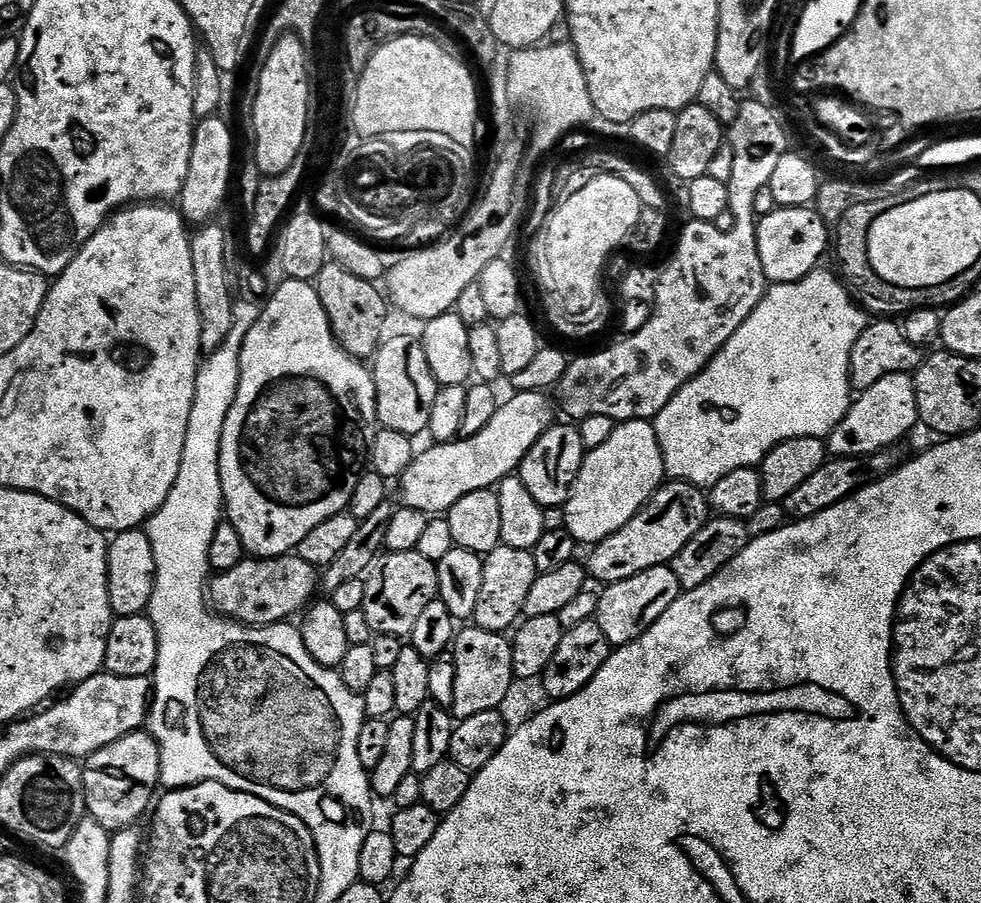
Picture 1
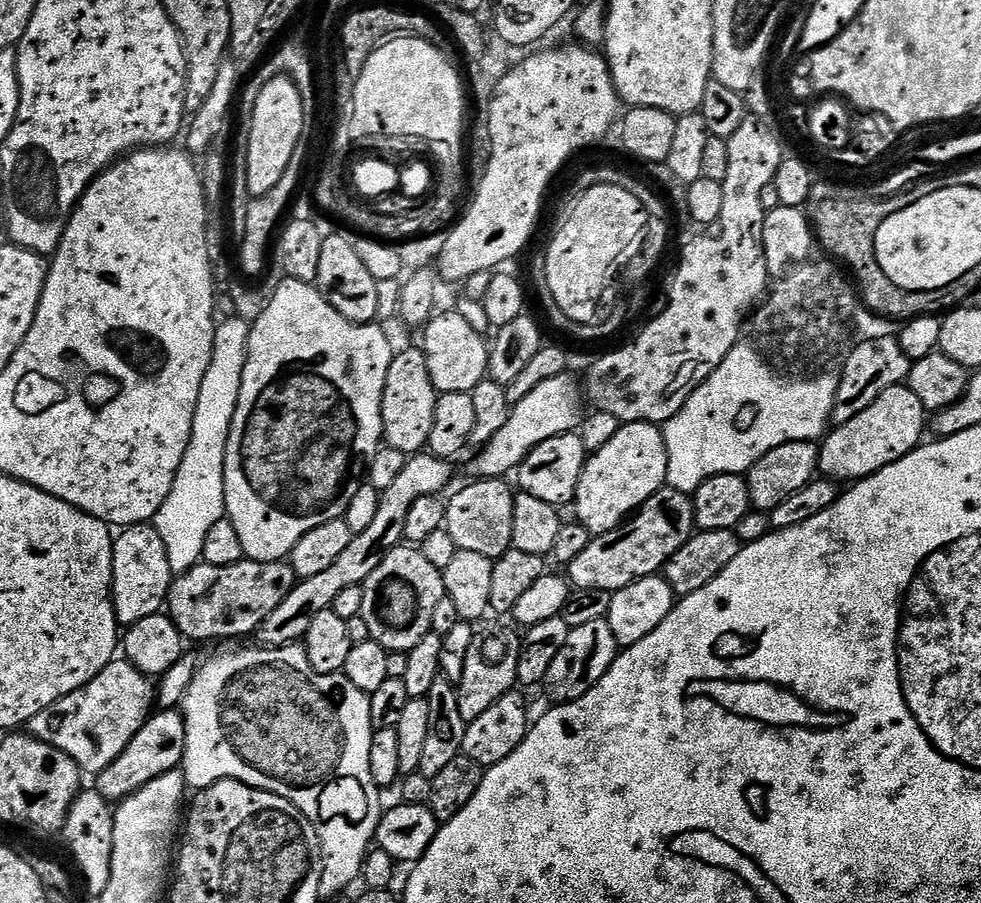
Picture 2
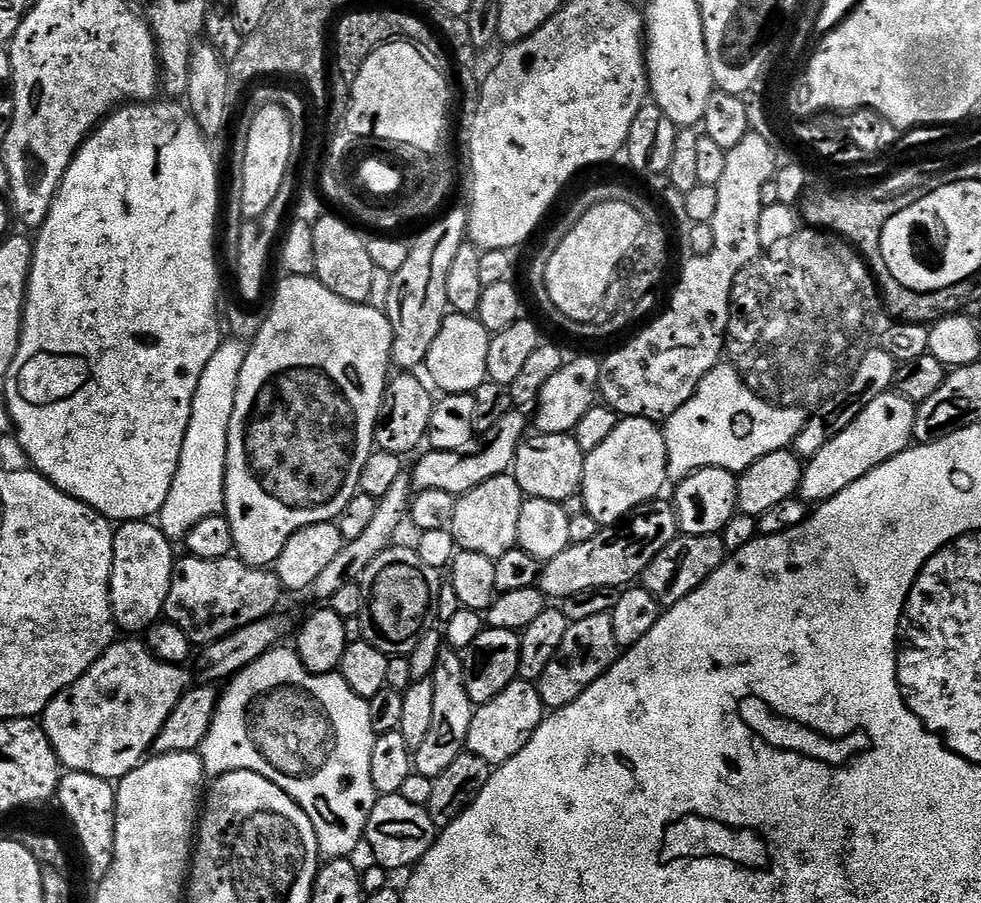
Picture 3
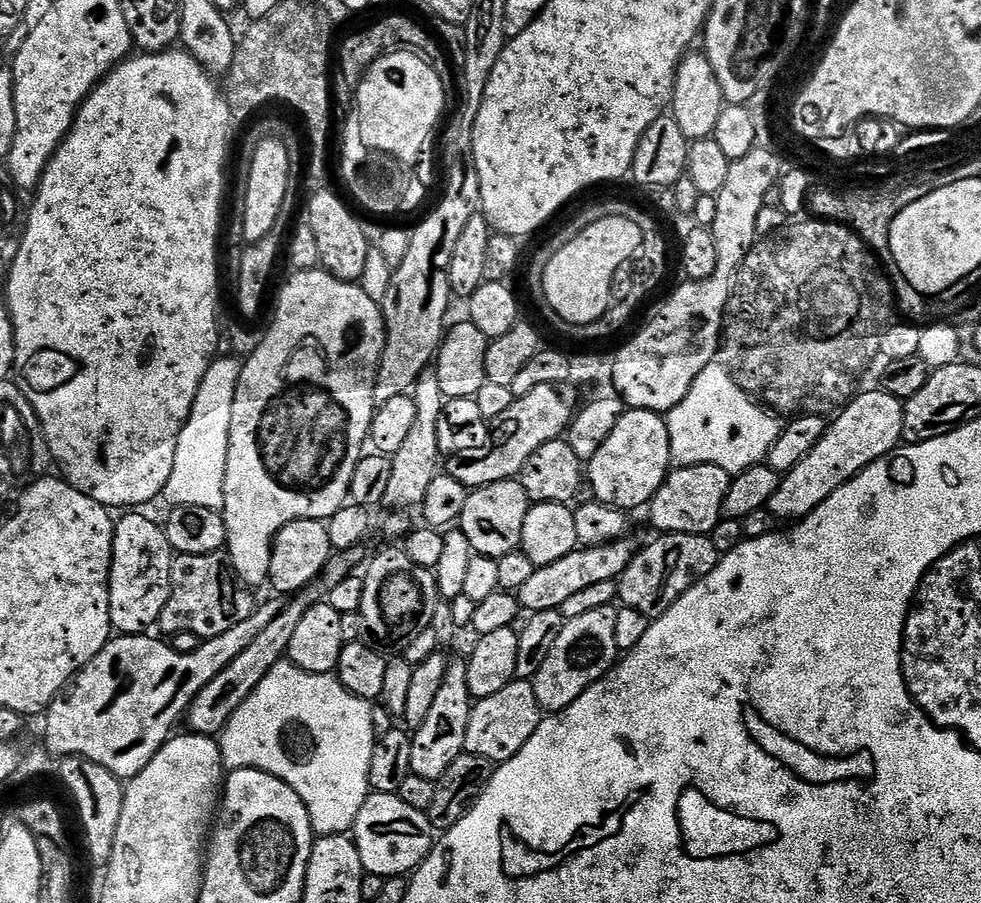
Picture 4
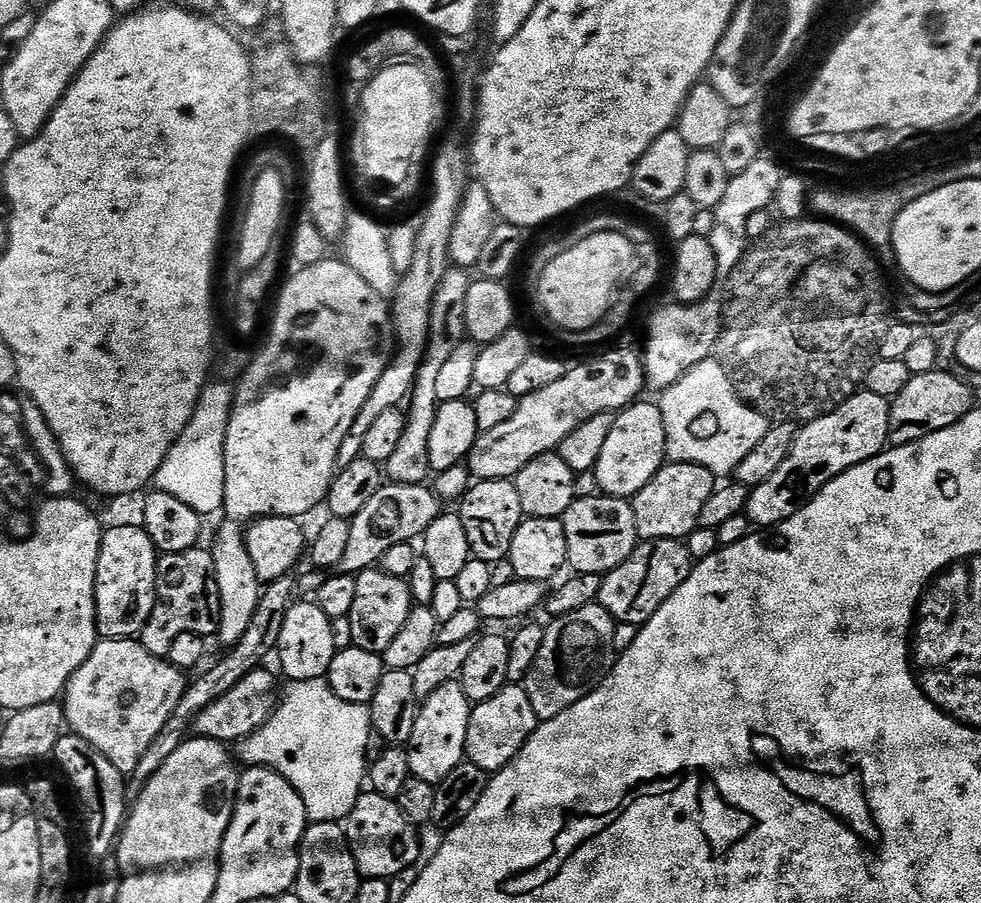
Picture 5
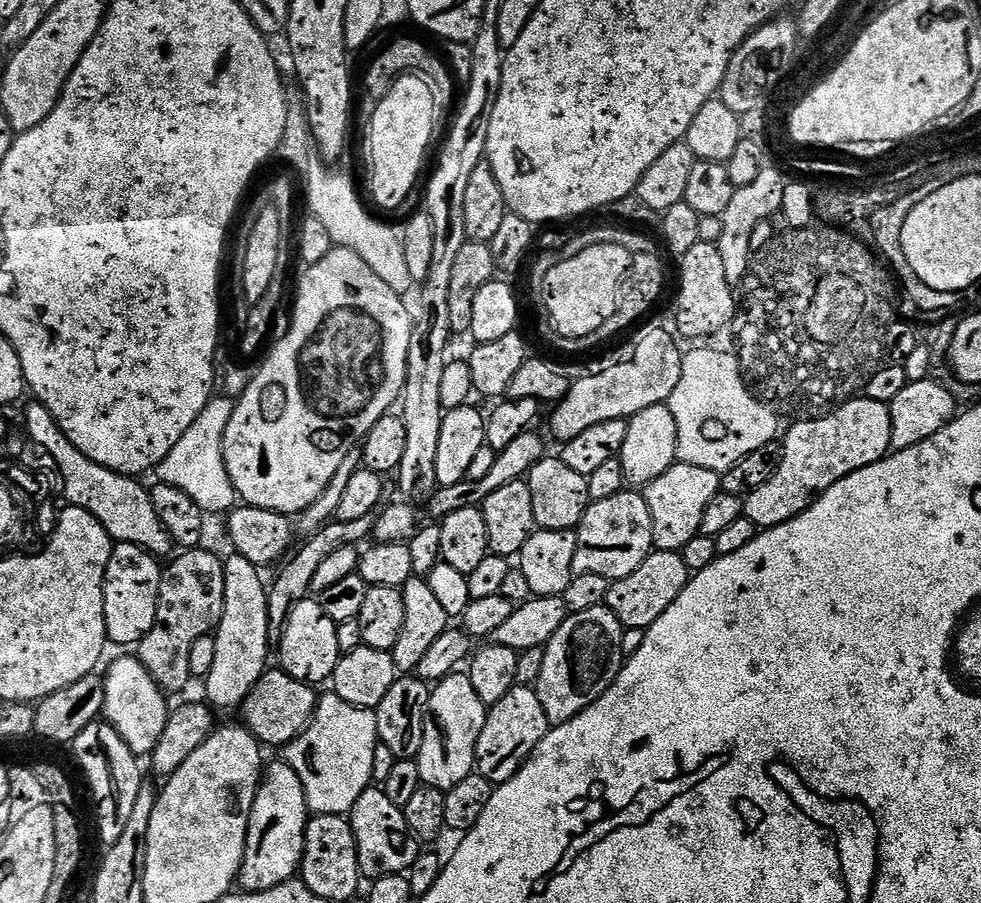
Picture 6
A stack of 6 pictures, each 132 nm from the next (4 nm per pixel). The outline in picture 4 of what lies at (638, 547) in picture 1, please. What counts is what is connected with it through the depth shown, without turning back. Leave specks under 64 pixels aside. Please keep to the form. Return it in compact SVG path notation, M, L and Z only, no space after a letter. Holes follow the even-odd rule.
M630 538L618 539L611 544L577 547L576 551L566 554L566 558L550 562L550 566L537 568L536 573L520 587L518 599L521 609L528 614L559 610L566 598L586 590L586 586L598 586L598 582L607 580L619 581L626 566L630 566L630 562L636 557L637 551L638 544Z

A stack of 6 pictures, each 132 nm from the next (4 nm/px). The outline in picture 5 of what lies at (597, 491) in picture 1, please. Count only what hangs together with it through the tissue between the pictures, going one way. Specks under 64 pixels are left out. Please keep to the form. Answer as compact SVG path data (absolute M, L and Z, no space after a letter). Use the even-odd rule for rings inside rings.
M644 403L630 404L623 409L616 417L614 430L610 430L606 438L594 469L599 491L605 496L616 496L622 500L636 496L638 490L642 490L642 486L646 486L646 482L650 482L650 478L654 478L666 463L668 439L662 410L659 403Z

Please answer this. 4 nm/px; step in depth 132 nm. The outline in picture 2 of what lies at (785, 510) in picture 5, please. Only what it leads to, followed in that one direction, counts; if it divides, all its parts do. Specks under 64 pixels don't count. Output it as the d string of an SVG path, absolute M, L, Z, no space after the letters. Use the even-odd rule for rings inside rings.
M896 384L878 394L878 398L874 398L874 402L870 402L870 406L858 414L858 418L835 425L823 437L819 471L827 479L837 482L865 480L919 448L925 439L924 428L926 432L926 413L922 402L918 402L918 394L904 384Z

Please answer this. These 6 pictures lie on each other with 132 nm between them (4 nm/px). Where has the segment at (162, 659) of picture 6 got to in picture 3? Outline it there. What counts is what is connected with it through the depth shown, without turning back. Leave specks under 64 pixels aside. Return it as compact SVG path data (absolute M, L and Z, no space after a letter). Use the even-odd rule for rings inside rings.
M187 554L181 556L181 560L179 557L172 565L170 594L166 598L164 616L174 626L178 626L178 630L182 630L193 645L210 645L215 640L234 634L234 630L250 626L250 622L258 622L273 615L279 609L276 607L280 604L282 589L275 571L268 568L254 568L251 564L245 564L243 560L232 556L226 558L198 558Z

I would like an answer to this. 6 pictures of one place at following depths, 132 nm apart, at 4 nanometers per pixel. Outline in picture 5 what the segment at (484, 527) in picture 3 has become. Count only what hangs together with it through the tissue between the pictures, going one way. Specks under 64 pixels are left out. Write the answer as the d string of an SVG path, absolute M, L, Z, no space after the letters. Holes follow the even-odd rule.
M476 480L464 499L459 501L458 514L462 518L462 526L466 526L466 538L470 538L473 557L491 565L507 557L514 534L526 518L512 480Z

